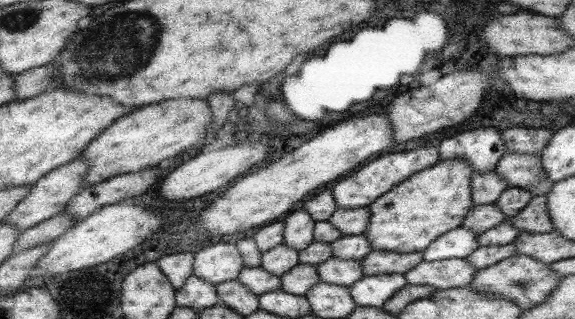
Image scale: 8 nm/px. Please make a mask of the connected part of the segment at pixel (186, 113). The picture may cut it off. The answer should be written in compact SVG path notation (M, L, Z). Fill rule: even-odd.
M196 99L160 101L136 109L130 115L120 117L112 125L108 125L80 152L79 157L88 161L88 170L84 172L84 184L100 183L109 177L155 167L162 160L178 157L186 149L193 147L198 140L203 139L202 135L208 123L208 105Z

